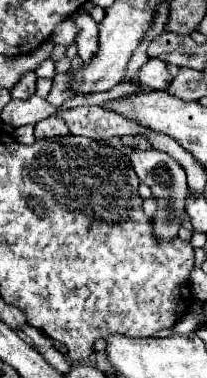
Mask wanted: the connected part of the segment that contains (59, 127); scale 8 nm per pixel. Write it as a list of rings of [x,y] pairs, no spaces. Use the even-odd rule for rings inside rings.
[[[49,117],[35,125],[35,139],[49,139],[49,137],[63,137],[63,135],[69,135],[69,129],[61,117]]]

